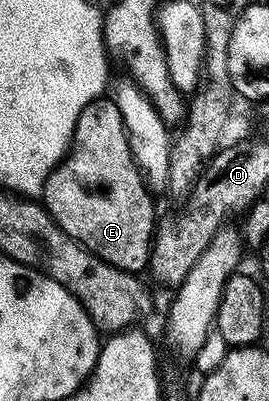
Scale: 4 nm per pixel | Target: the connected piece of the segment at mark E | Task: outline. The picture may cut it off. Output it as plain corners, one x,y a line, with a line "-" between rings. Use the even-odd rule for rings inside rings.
100,97
89,101
85,109
81,109
81,117
77,117
75,132
71,138
71,146
63,162
58,163
49,173
45,181
45,189
41,202
47,211
69,233
73,241
89,249
97,257
101,257
109,265
122,271
143,273
151,262
151,245
157,230
157,214
152,192
148,191
143,175
137,169
131,146
127,140
125,121
121,117
121,109
117,109
114,98

